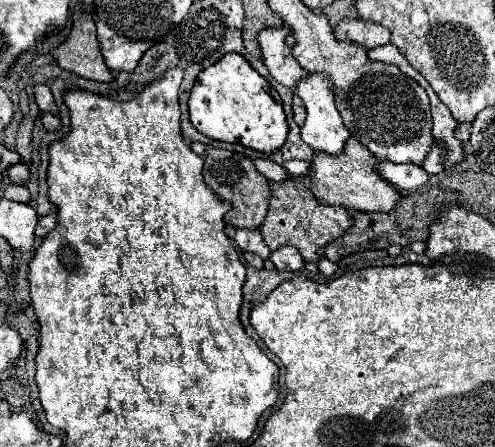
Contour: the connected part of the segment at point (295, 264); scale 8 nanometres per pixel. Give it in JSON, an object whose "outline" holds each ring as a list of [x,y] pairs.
{"outline":[[[282,247],[278,251],[274,251],[270,255],[270,261],[274,263],[274,267],[278,271],[290,271],[290,273],[296,273],[300,269],[304,269],[304,259],[302,255],[298,253],[296,247]]]}

